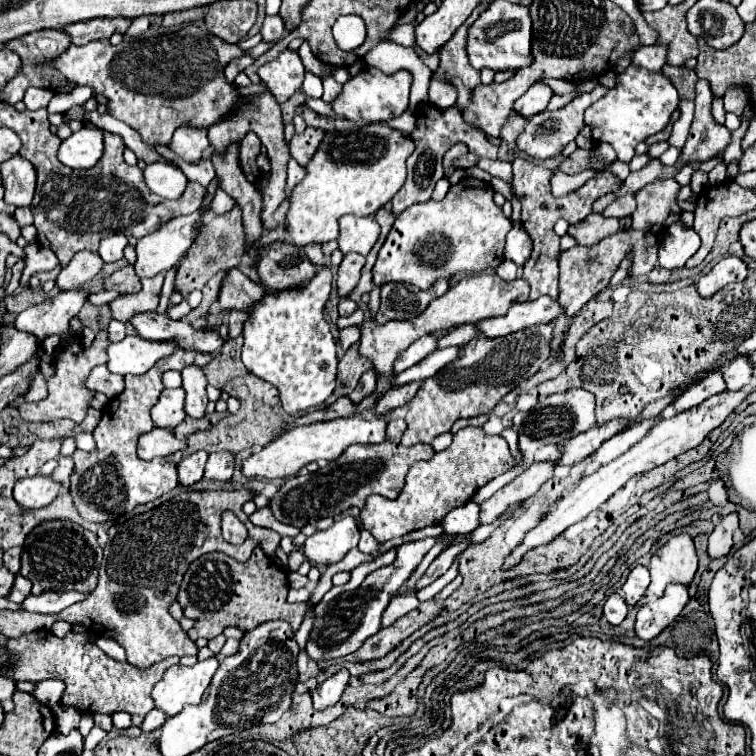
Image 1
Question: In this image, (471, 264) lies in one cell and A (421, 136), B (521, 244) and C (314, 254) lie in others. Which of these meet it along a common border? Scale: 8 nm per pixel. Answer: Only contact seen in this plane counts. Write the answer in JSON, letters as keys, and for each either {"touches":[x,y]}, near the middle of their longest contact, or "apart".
{"A":{"touches":[413,205]},"B":{"touches":[505,240]},"C":"apart"}

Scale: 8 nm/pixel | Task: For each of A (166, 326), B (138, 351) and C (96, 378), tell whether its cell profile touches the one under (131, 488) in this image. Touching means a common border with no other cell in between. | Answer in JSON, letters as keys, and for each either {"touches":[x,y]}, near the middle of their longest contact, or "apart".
{"A":{"touches":[194,350]},"B":{"touches":[153,365]},"C":{"touches":[121,391]}}

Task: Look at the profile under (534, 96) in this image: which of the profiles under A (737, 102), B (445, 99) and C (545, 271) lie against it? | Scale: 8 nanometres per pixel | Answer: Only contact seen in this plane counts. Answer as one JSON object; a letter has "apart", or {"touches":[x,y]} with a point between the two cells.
{"A":"apart","B":"apart","C":"apart"}

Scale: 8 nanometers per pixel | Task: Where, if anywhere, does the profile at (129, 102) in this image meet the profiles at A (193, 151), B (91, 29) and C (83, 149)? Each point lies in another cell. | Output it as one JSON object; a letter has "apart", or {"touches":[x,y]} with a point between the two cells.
{"A":{"touches":[185,123]},"B":{"touches":[89,41]},"C":"apart"}

